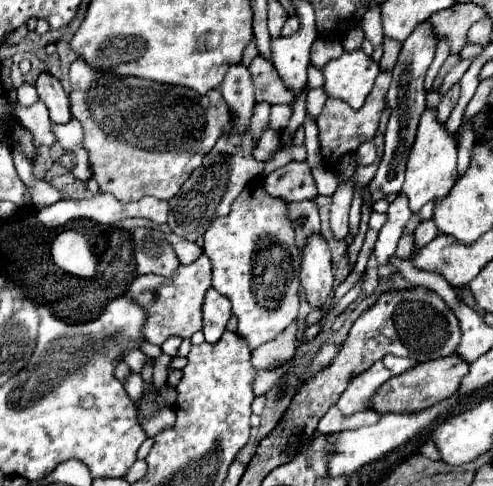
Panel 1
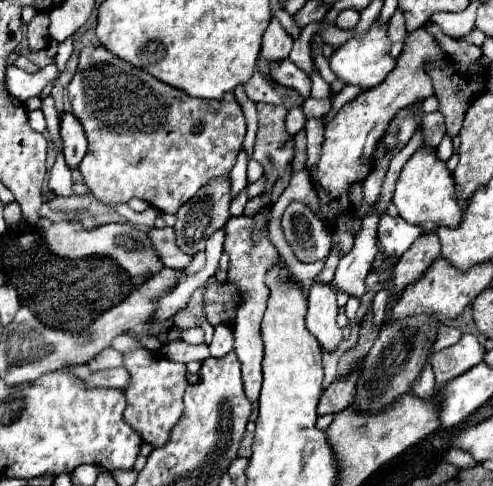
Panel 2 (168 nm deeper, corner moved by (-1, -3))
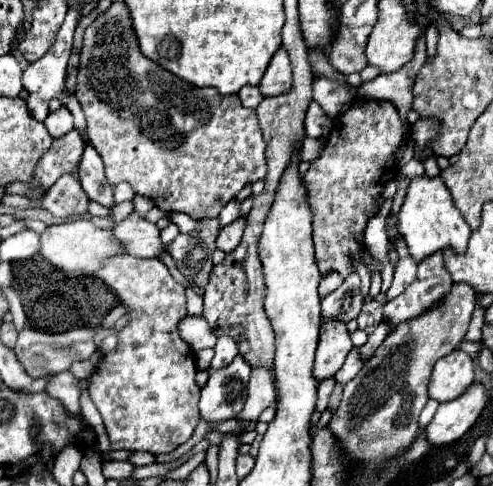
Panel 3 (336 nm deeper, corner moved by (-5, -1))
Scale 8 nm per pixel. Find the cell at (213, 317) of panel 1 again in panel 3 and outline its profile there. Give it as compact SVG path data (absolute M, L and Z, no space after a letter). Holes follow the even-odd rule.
M221 336L217 340L217 346L215 346L215 358L211 362L211 368L213 370L219 370L219 368L225 368L229 366L229 362L233 362L233 358L237 356L237 344L233 342L233 338L229 336Z

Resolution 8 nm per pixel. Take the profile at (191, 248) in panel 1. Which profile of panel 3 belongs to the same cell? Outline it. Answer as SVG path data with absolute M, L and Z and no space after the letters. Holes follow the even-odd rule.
M136 194L133 198L134 210L129 218L113 224L113 236L123 248L125 254L137 258L155 258L163 250L159 228L145 220L146 214L155 207L155 203Z

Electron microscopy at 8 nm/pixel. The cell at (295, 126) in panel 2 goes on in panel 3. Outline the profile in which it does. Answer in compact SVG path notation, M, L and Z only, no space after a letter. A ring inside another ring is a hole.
M311 102L305 116L305 134L311 138L321 138L325 122L327 122L327 112L317 102Z

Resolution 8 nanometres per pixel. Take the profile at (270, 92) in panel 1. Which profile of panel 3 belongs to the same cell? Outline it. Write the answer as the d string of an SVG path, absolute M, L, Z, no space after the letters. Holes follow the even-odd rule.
M243 86L241 92L239 92L239 98L241 98L243 106L247 106L247 108L257 108L259 102L263 100L263 96L261 96L257 86Z

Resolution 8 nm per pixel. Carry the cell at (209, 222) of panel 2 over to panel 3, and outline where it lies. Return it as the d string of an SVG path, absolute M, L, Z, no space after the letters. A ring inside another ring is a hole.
M207 218L197 222L197 230L189 234L179 234L169 246L169 254L175 260L177 270L191 282L197 284L203 292L209 282L213 268L211 254L215 252L215 238L219 234L217 218Z

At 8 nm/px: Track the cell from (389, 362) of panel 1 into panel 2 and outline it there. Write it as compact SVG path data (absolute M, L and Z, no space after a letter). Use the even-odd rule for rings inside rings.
M429 362L421 370L421 376L413 382L413 390L421 398L427 398L427 396L431 396L435 392L435 376L433 376L433 370L431 370Z

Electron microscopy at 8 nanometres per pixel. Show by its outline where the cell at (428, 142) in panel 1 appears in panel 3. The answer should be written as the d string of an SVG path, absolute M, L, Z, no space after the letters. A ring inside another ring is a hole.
M415 178L407 188L405 202L397 214L397 230L407 244L409 256L419 264L435 252L451 248L455 254L465 254L471 228L461 218L461 212L453 206L451 194L441 178Z

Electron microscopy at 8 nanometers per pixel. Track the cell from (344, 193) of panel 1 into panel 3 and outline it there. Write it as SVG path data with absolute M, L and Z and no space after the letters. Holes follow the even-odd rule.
M331 272L331 274L327 274L327 276L323 276L323 280L321 280L321 284L319 284L319 296L321 298L325 298L327 294L331 294L331 290L335 290L337 286L341 286L341 276L337 274L337 272Z

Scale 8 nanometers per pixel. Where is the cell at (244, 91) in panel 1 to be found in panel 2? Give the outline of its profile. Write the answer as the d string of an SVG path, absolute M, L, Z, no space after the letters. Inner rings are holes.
M241 150L237 154L237 162L231 170L231 194L233 198L239 194L239 190L243 190L247 186L247 152Z

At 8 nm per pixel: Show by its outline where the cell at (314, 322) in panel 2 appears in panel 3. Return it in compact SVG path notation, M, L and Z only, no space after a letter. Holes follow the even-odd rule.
M335 320L323 322L317 358L313 366L313 378L317 378L317 382L333 378L337 370L341 370L351 348L353 344L351 344L347 326L343 322L335 322Z

